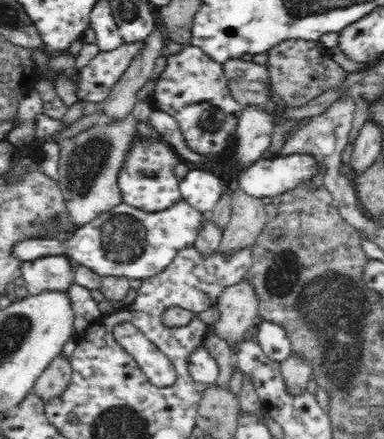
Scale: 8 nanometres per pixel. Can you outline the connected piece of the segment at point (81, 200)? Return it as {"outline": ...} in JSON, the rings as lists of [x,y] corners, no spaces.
{"outline":[[[138,100],[131,114],[121,120],[114,120],[105,125],[91,126],[78,135],[63,138],[58,143],[58,176],[56,183],[67,201],[70,218],[78,227],[94,221],[106,211],[123,203],[118,186],[118,175],[126,161],[136,135],[139,135],[138,123],[149,123],[154,107],[151,102]]]}

